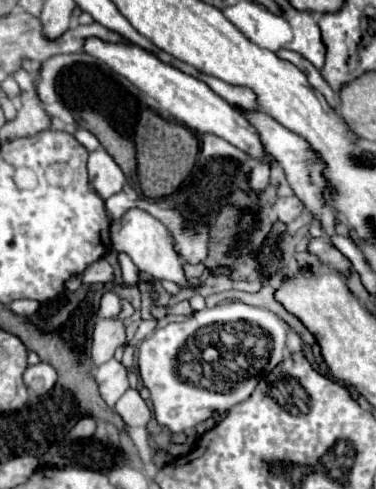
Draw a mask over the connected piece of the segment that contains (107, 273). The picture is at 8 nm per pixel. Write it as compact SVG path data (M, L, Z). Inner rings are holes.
M99 259L97 263L89 265L89 269L83 273L83 283L87 283L87 285L91 285L95 281L107 283L111 279L113 279L113 267L105 259Z

